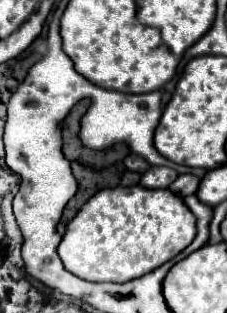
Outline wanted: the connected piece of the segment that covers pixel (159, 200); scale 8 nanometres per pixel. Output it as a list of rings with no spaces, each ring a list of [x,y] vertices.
[[[142,185],[114,187],[114,189],[98,191],[82,205],[78,215],[66,227],[66,233],[58,247],[58,255],[64,267],[80,279],[86,281],[104,279],[114,283],[126,283],[130,279],[138,279],[154,271],[156,267],[176,257],[192,243],[194,235],[196,235],[194,213],[184,205],[182,197],[174,195],[170,189],[146,189]]]

